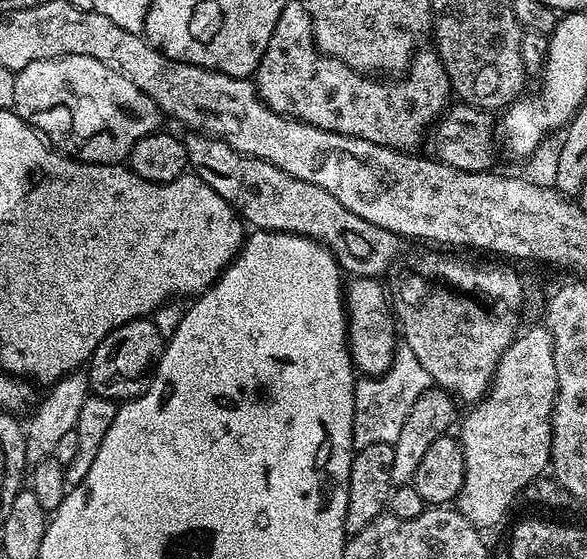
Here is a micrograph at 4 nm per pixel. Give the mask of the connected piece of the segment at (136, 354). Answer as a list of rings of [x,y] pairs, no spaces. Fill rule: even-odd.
[[[140,317],[115,327],[99,343],[87,362],[89,388],[98,397],[106,397],[118,403],[124,403],[145,393],[153,381],[153,370],[165,350],[166,339],[159,335],[159,330],[149,317]]]

